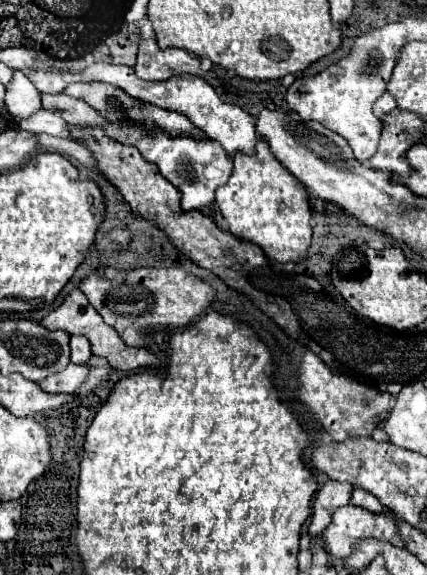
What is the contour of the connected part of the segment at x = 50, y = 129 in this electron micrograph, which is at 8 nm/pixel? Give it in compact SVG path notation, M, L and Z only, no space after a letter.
M39 109L35 115L31 115L29 119L17 119L19 127L25 127L31 133L49 133L49 135L57 135L57 137L71 137L69 133L69 125L63 123L63 119L47 109Z

